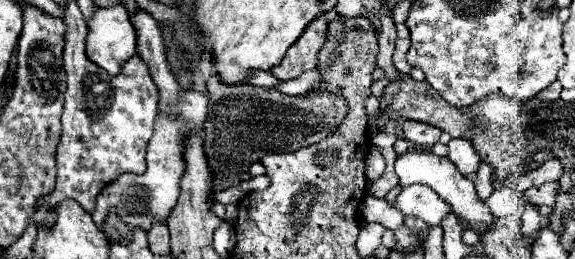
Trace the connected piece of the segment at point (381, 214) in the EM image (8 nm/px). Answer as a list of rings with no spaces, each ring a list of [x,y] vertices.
[[[368,196],[364,200],[364,206],[362,206],[362,218],[364,222],[378,222],[378,224],[384,224],[388,230],[396,230],[402,226],[404,218],[398,218],[396,214],[396,208],[386,204],[386,200],[380,200],[380,198],[374,198],[374,196]]]

